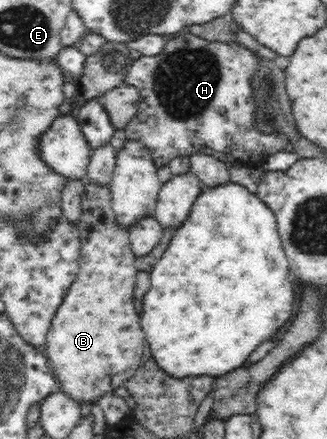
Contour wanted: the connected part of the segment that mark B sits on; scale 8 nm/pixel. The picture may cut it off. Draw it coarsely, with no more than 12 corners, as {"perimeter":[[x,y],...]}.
{"perimeter":[[85,183],[81,270],[42,349],[93,405],[137,372],[137,257]]}

